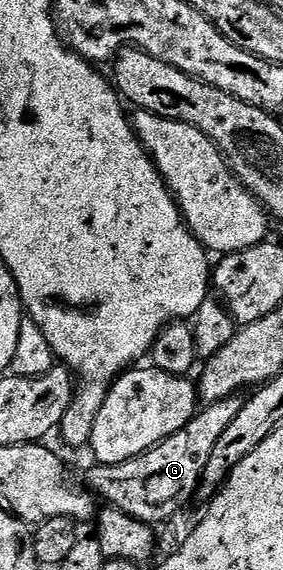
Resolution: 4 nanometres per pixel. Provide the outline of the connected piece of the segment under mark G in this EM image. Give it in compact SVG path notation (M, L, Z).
M234 395L210 402L175 435L169 436L155 448L121 464L97 465L84 474L84 484L94 496L104 499L112 508L121 509L152 525L171 518L200 488L203 471L220 436L242 410L243 399Z

